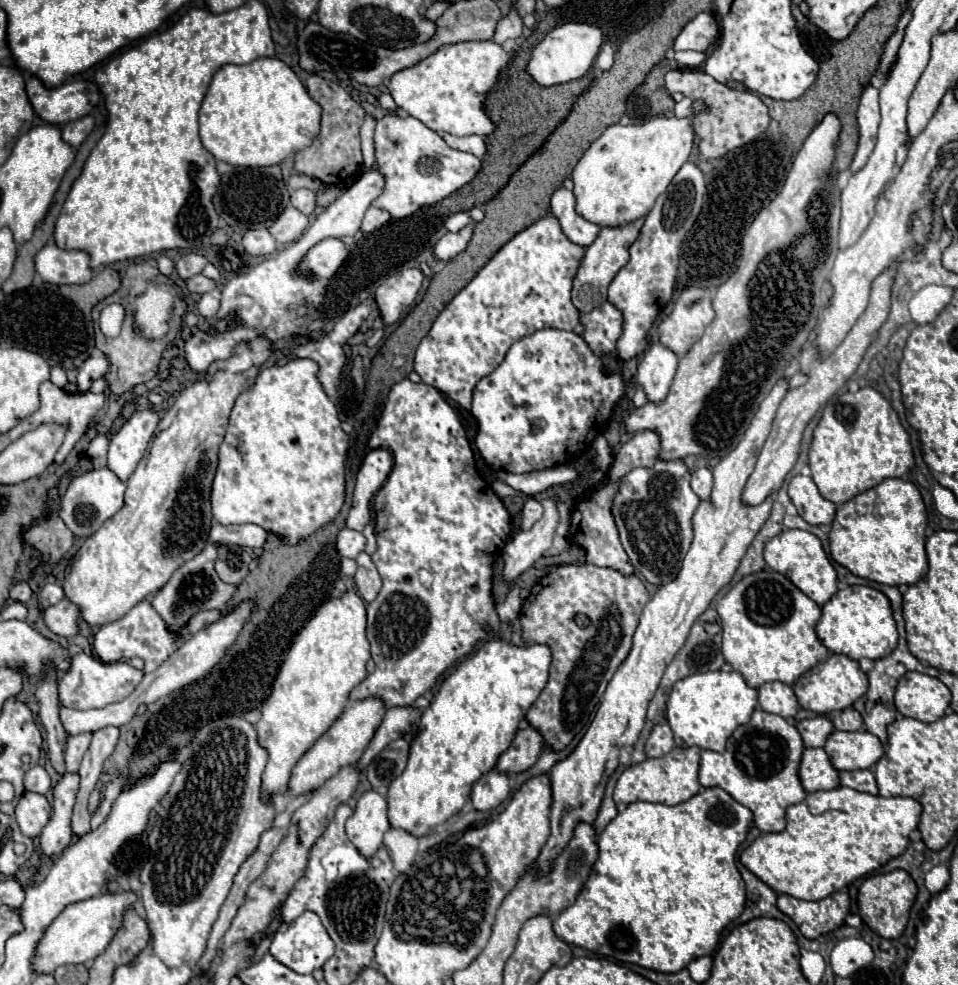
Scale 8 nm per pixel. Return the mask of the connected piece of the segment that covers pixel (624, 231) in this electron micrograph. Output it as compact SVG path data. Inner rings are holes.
M644 218L626 224L622 228L600 228L596 240L584 250L584 258L580 262L580 268L574 278L572 286L572 302L580 312L592 312L600 304L606 302L606 290L612 282L612 278L618 274L618 270L628 262L628 246L636 240L636 234L640 232Z

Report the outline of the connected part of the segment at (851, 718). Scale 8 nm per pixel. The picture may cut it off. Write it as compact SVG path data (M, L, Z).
M844 708L832 722L834 722L836 730L848 730L848 732L860 730L864 726L862 716L860 716L860 712L856 708Z

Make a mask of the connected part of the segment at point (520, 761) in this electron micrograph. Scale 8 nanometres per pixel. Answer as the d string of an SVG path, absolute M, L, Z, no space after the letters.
M524 726L516 732L510 748L502 752L502 756L498 758L496 770L506 774L524 772L538 760L542 748L544 748L542 734L532 726Z

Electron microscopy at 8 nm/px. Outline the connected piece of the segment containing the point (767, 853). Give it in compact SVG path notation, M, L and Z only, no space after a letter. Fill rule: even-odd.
M846 786L812 792L804 802L788 808L786 830L758 836L740 854L740 860L778 894L822 900L900 856L908 848L910 832L920 822L920 812L920 802L904 796L872 796Z

